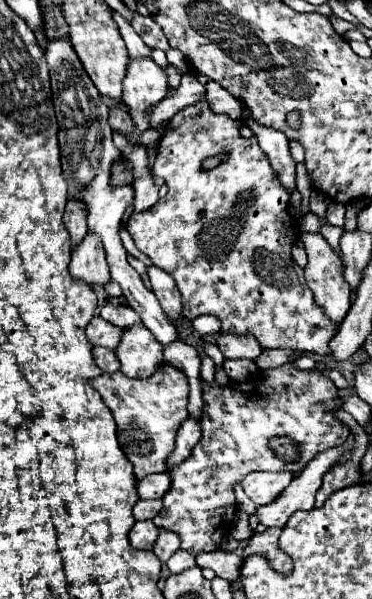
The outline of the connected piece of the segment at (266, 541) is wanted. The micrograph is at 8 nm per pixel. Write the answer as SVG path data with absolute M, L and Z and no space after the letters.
M267 528L265 532L257 532L249 538L249 544L243 550L243 558L249 558L251 554L259 554L263 558L267 558L267 562L271 562L271 568L279 574L291 574L291 564L287 554L283 554L277 546L281 530L279 528Z

